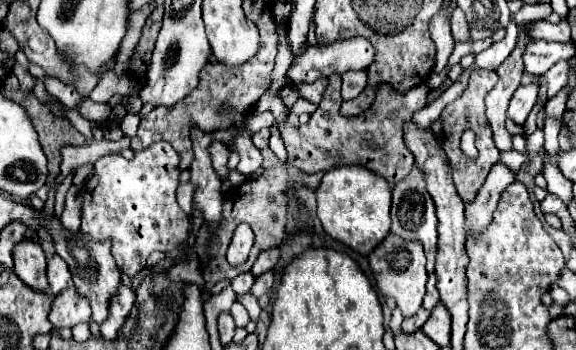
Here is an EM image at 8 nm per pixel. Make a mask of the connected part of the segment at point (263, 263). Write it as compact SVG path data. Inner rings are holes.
M277 246L277 248L269 248L269 250L261 252L261 254L259 254L259 258L255 260L253 268L251 268L251 274L253 274L253 276L261 276L265 270L271 270L271 268L277 264L279 254L281 254L281 252L279 252L279 246Z

